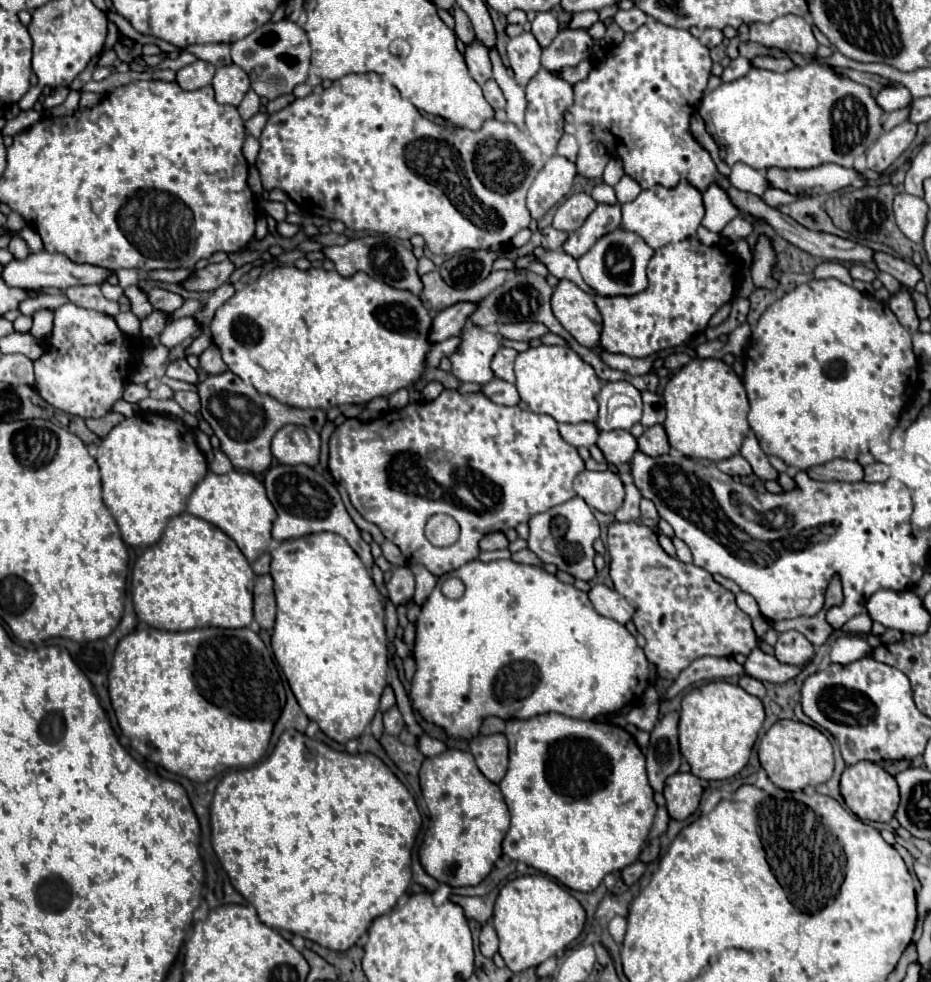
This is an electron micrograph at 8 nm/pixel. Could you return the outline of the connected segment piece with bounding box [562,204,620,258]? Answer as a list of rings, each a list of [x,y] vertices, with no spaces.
[[[598,204],[596,210],[586,218],[586,222],[578,230],[568,234],[562,250],[574,258],[580,258],[592,248],[598,238],[614,232],[616,228],[620,228],[620,204]]]

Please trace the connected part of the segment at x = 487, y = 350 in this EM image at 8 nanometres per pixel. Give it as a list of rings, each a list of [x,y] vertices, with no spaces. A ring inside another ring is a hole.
[[[478,326],[464,330],[460,348],[450,356],[452,374],[460,382],[476,382],[480,386],[490,382],[494,378],[490,360],[498,348],[500,340],[494,332],[480,330]]]

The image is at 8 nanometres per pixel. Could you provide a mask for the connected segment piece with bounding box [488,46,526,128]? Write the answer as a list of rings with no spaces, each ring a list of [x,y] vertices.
[[[494,48],[488,50],[490,60],[492,60],[492,72],[494,72],[494,80],[498,82],[498,86],[502,88],[504,96],[506,96],[506,114],[508,114],[508,122],[512,122],[518,128],[524,128],[524,110],[526,110],[526,98],[524,98],[524,88],[518,86],[514,82],[514,78],[510,78],[508,70],[504,68],[500,54]]]

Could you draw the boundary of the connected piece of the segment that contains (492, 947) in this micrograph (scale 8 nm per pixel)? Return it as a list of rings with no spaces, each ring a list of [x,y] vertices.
[[[486,922],[480,930],[480,952],[486,958],[492,958],[498,952],[498,938],[496,938],[496,932],[490,922]]]

